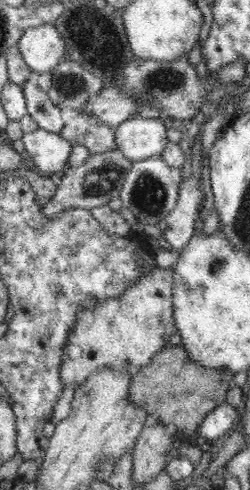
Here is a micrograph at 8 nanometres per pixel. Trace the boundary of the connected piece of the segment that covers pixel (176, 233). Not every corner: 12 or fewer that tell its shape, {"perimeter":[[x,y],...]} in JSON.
{"perimeter":[[191,172],[176,208],[165,218],[165,239],[182,254],[194,236],[204,192]]}

